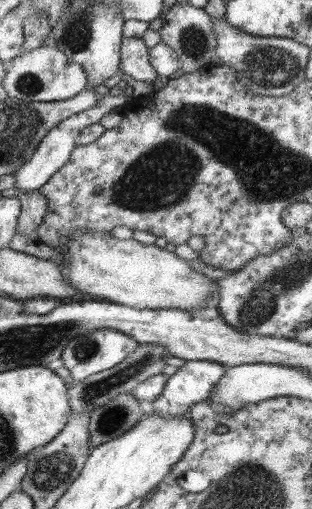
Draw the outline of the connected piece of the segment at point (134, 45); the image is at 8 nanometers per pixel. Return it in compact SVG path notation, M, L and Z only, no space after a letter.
M124 37L120 48L120 72L130 75L137 81L153 82L158 73L151 65L149 51L140 38Z

